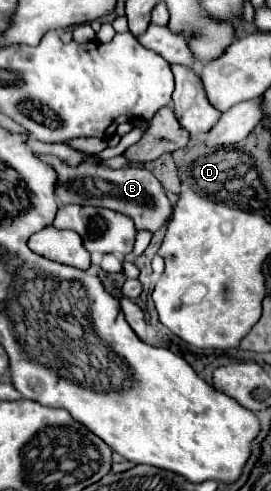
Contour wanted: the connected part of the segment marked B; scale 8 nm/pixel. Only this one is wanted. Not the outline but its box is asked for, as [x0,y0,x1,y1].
[37,154,171,230]

